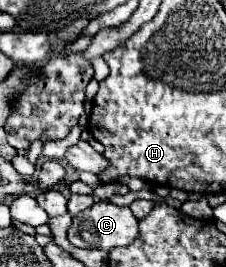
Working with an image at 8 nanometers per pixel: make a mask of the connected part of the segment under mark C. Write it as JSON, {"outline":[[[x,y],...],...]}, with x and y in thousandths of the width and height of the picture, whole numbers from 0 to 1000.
{"outline":[[[429,753],[412,775],[323,813],[296,895],[332,925],[429,925],[491,940],[500,925],[571,918],[606,880],[615,820],[571,775]]]}

